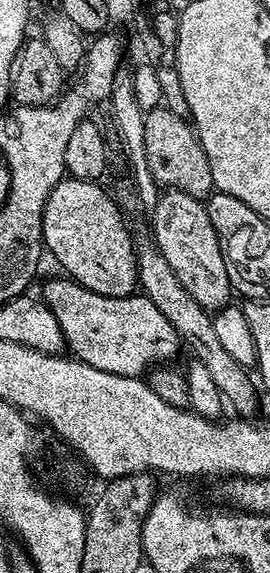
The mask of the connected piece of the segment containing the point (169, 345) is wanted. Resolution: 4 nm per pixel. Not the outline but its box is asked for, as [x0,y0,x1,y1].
[42,276,182,378]

